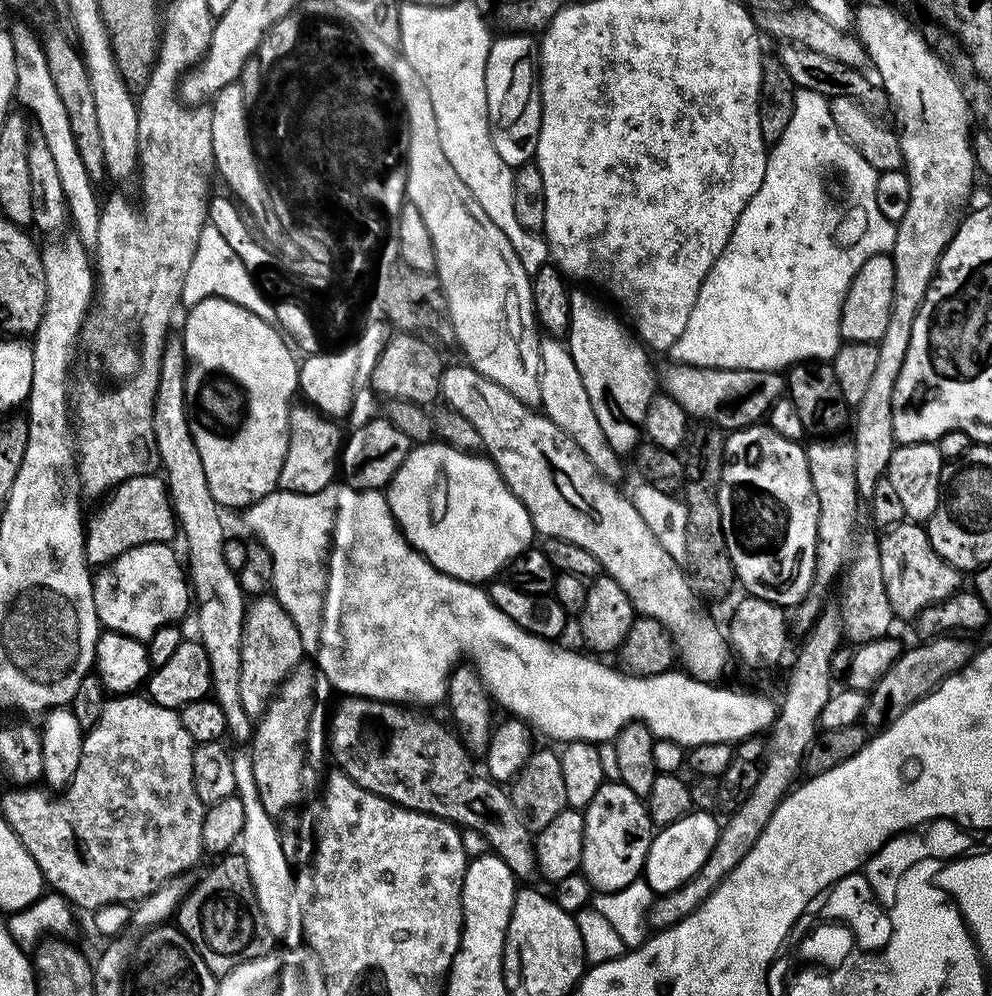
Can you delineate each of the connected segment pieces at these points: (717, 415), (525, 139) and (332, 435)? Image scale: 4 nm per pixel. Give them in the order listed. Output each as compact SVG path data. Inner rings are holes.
M671 362L658 372L663 391L687 410L689 417L713 420L724 430L759 425L786 392L786 380L779 371L745 368L698 368L693 364ZM721 424L721 425L720 425Z
M504 34L493 39L492 49L486 58L486 106L488 107L488 125L490 126L490 138L494 142L494 150L498 150L498 158L506 162L513 170L522 167L523 164L533 163L538 146L538 134L540 133L540 123L542 122L542 102L540 101L540 73L538 71L538 40L532 34Z
M311 407L288 409L288 449L282 462L282 474L278 485L281 492L314 494L327 488L338 476L338 465L342 460L342 432L335 419Z

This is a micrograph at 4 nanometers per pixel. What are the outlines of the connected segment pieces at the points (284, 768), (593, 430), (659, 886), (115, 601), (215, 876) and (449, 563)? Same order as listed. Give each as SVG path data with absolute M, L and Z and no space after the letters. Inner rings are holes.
M303 662L276 689L275 695L264 707L263 714L255 721L250 737L254 782L262 806L273 818L291 813L303 800L310 799L315 792L317 795L325 771L328 692L330 685L326 674L322 674L315 663Z
M546 336L540 344L540 401L544 414L582 450L595 468L612 483L619 483L624 474L621 455L613 450L598 423L597 414L582 383L582 376L574 364L567 345L557 337Z
M693 810L678 818L678 822L667 824L652 837L652 845L646 854L643 879L656 894L667 894L682 887L700 872L716 844L717 829L712 829L712 816L708 812Z
M143 544L131 548L103 565L93 575L92 593L94 594L94 610L101 625L109 632L121 632L136 640L148 642L160 628L175 625L188 612L188 596L190 600L190 580L186 575L185 565L176 557L176 552L168 544Z
M224 854L201 880L197 879L184 895L174 915L180 932L192 943L213 974L223 974L242 962L273 951L274 939L261 916L258 898L247 864L240 854Z
M443 442L413 447L386 489L388 505L400 531L438 570L468 584L483 585L505 571L510 561L533 547L532 519L502 474L484 454L463 452Z

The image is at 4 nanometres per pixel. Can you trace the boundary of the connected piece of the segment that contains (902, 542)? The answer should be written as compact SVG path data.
M905 522L889 528L879 537L880 565L888 601L893 613L909 622L915 621L926 609L961 591L961 569L950 566L934 550L927 527Z

